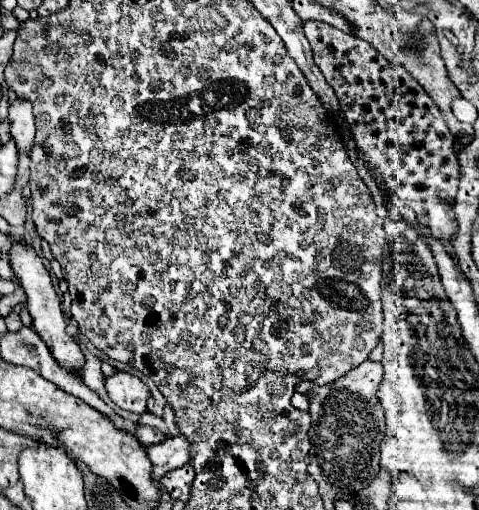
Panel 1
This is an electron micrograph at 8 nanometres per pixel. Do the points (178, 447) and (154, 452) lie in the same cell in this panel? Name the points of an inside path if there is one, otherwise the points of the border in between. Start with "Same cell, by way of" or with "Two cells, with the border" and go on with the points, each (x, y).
Same cell, by way of (166, 451)

